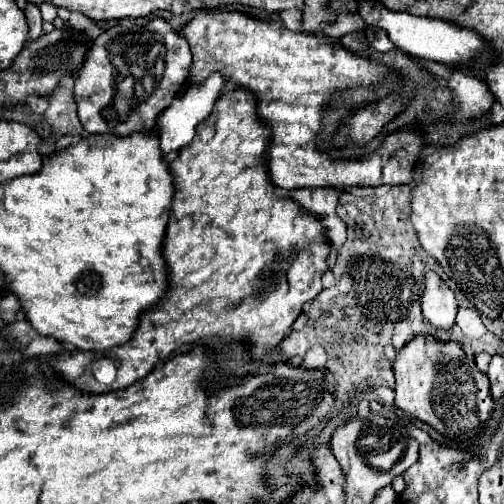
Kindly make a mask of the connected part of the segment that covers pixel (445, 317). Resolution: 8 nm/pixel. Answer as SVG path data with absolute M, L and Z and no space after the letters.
M426 273L424 283L426 283L426 293L422 297L424 321L430 323L434 329L450 331L458 313L454 293L444 285L444 281L436 273Z

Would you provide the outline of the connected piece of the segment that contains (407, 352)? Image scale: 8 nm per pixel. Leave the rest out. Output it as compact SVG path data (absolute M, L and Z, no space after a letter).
M418 335L396 353L394 373L396 407L422 423L428 423L440 435L462 441L470 433L480 435L488 429L494 411L488 377L478 371L476 363L468 359L458 343L438 343L432 337Z

